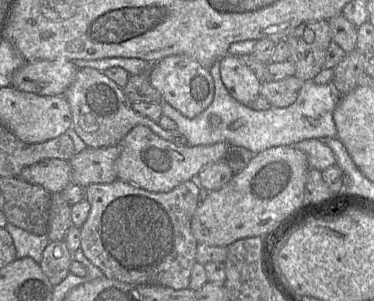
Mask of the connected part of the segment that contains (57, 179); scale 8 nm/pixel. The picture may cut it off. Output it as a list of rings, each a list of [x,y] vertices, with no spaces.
[[[45,159],[25,167],[19,174],[19,178],[41,185],[50,193],[61,193],[72,183],[69,161],[62,159]]]

